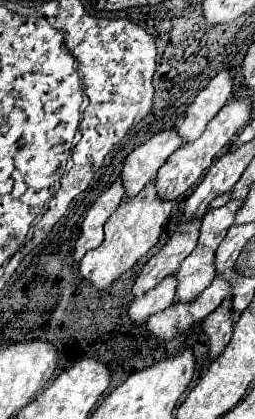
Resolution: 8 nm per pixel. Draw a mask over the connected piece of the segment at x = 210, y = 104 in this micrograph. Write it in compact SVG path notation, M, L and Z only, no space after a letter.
M226 67L216 77L210 79L206 89L202 89L198 97L192 101L192 105L186 109L184 123L178 127L180 137L184 137L184 141L194 141L196 137L200 137L204 127L230 101L232 91L234 91L232 69Z

